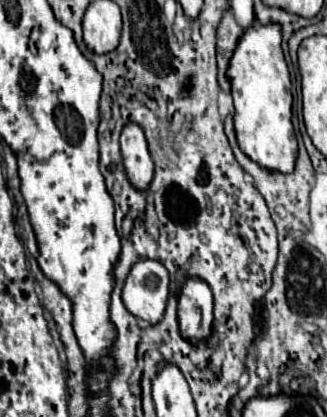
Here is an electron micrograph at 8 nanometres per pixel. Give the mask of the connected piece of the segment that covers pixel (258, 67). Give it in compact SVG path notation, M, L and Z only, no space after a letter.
M254 22L248 26L230 58L226 76L232 88L234 128L242 152L262 168L292 172L298 148L292 128L292 82L282 52L280 24L272 22L262 26Z

